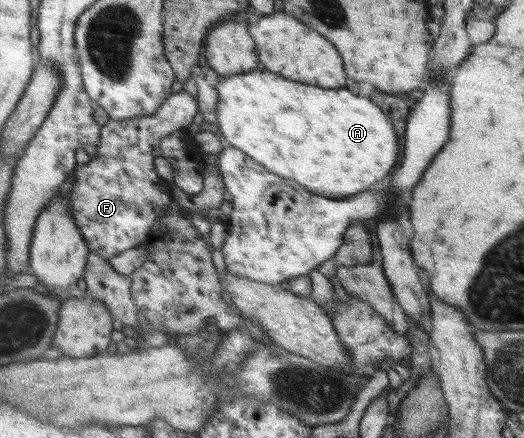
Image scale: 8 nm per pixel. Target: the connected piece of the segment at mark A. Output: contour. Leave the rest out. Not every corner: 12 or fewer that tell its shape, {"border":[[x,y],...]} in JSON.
{"border":[[220,76],[221,138],[325,197],[390,175],[388,117],[348,89]]}

